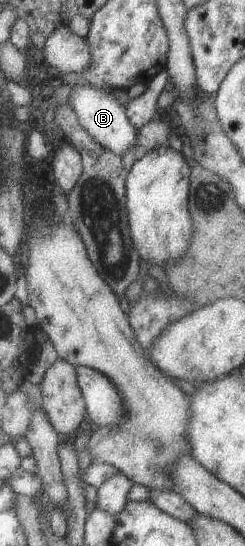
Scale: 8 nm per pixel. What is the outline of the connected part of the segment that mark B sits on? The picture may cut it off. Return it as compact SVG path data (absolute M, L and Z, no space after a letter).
M74 84L71 88L70 97L67 98L68 104L74 110L78 124L94 139L94 142L121 157L131 148L136 150L136 128L126 118L125 108L115 96L104 92L103 88L94 88L94 86Z

